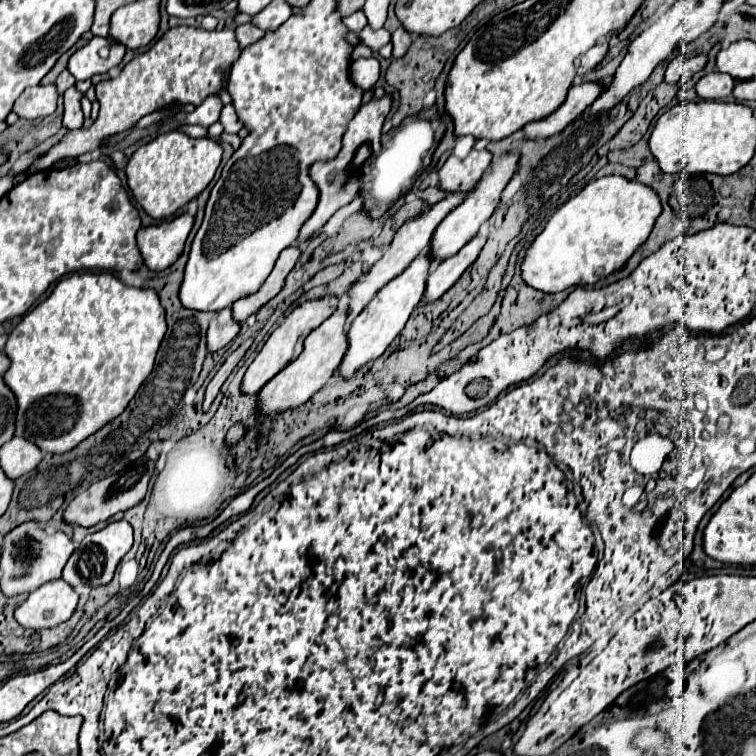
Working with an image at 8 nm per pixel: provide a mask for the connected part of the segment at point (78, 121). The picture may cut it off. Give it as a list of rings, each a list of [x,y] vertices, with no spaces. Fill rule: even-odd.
[[[70,87],[64,93],[64,127],[66,129],[80,129],[84,125],[80,97],[82,97],[82,93],[78,93],[74,87]]]

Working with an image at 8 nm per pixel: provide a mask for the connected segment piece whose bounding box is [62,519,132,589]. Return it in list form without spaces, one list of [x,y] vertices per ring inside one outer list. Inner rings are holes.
[[[124,519],[114,521],[114,523],[106,525],[102,531],[86,535],[80,549],[76,549],[72,553],[72,557],[68,559],[68,563],[64,567],[64,573],[62,573],[62,579],[66,583],[70,583],[74,589],[84,587],[84,585],[90,585],[90,587],[106,585],[106,583],[110,583],[116,565],[130,551],[130,547],[132,547],[132,527],[130,527],[130,523],[124,521]]]

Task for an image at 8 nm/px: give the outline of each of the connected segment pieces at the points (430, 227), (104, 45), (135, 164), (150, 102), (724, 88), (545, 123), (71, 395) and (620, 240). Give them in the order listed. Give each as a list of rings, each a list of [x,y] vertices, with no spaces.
[[[448,193],[446,199],[442,199],[442,201],[438,201],[436,205],[432,205],[424,215],[416,215],[414,219],[406,221],[406,223],[398,229],[398,233],[394,235],[392,243],[384,249],[384,255],[380,257],[380,261],[366,273],[366,279],[364,279],[362,283],[354,283],[354,285],[352,285],[352,299],[350,299],[350,305],[348,305],[348,311],[350,311],[350,315],[348,315],[348,325],[356,319],[356,315],[360,313],[360,309],[364,309],[364,305],[378,293],[378,289],[382,289],[388,281],[392,281],[392,277],[400,275],[400,273],[410,265],[410,261],[412,261],[416,255],[420,255],[424,249],[430,247],[432,231],[440,225],[440,221],[446,217],[448,211],[452,211],[456,205],[462,203],[464,197],[466,197],[466,193]]]
[[[94,37],[88,45],[78,49],[70,61],[68,61],[68,71],[76,77],[76,81],[86,81],[96,73],[106,73],[112,67],[120,65],[124,59],[126,49],[122,45],[108,45],[108,39]]]
[[[182,131],[162,133],[150,143],[140,145],[128,159],[128,187],[150,217],[164,219],[174,215],[180,207],[184,207],[206,189],[220,165],[220,159],[222,147],[214,139],[192,139]]]
[[[236,23],[214,31],[196,27],[168,29],[146,53],[134,57],[116,79],[96,85],[96,99],[100,103],[98,119],[88,129],[68,131],[30,167],[30,173],[52,169],[54,163],[62,161],[64,157],[78,157],[82,153],[100,149],[110,137],[128,131],[148,113],[172,105],[198,107],[206,97],[220,95],[224,89],[224,75],[240,57],[240,51],[242,49],[236,39]]]
[[[708,73],[696,83],[696,95],[700,99],[724,99],[732,93],[736,81],[726,73]]]
[[[586,81],[580,85],[572,85],[566,101],[548,117],[540,121],[532,121],[524,127],[528,139],[546,139],[560,131],[564,131],[570,123],[574,123],[598,97],[604,93],[606,81]]]
[[[74,273],[62,279],[48,299],[24,315],[4,347],[10,359],[4,383],[18,401],[14,437],[24,437],[46,453],[74,449],[126,409],[142,381],[150,375],[164,333],[166,315],[156,291],[128,287],[110,273]]]
[[[608,175],[596,181],[590,181],[576,197],[568,199],[548,219],[542,233],[536,235],[532,245],[526,249],[526,255],[522,259],[522,281],[528,287],[542,293],[560,293],[576,285],[580,287],[594,285],[596,281],[618,271],[632,257],[632,253],[648,239],[660,211],[662,211],[662,205],[658,195],[650,187],[638,181],[628,181],[620,175]]]

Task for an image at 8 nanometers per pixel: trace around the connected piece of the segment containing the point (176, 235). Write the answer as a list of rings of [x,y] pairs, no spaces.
[[[182,213],[172,221],[140,229],[138,249],[150,271],[164,271],[170,267],[184,249],[186,237],[194,225],[190,213]]]

